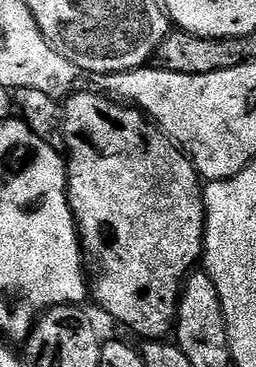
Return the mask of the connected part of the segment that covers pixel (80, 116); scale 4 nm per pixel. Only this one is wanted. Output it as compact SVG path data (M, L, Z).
M97 92L71 93L62 104L64 109L64 148L68 165L68 201L72 207L72 216L76 219L76 231L80 234L80 246L84 253L86 275L90 281L90 296L97 300L114 319L125 324L132 332L137 332L144 340L163 340L173 331L176 323L176 311L180 308L180 294L184 282L201 263L204 255L204 188L202 177L196 171L191 160L184 155L172 139L150 123L147 116L135 106L129 106L107 93Z

